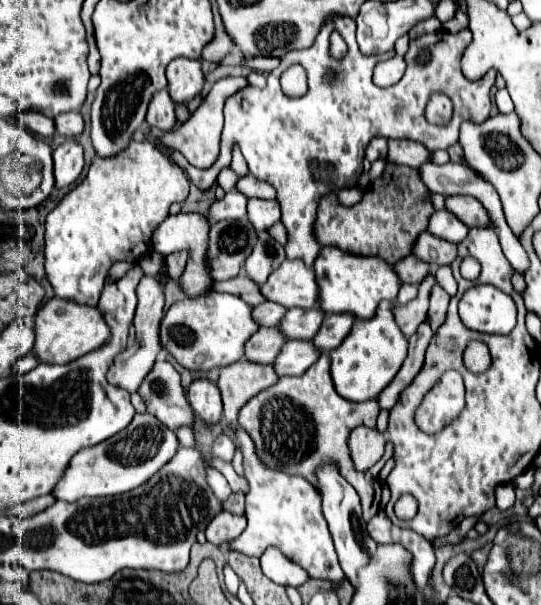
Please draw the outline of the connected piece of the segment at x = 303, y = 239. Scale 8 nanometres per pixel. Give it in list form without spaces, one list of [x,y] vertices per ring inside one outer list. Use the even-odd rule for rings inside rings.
[[[328,16],[324,28],[320,28],[318,36],[316,36],[316,42],[306,48],[306,50],[296,50],[296,52],[288,52],[286,56],[282,56],[280,60],[280,66],[276,70],[272,70],[268,74],[268,86],[266,88],[254,88],[254,86],[246,86],[244,90],[238,90],[236,94],[232,94],[228,100],[226,100],[226,106],[224,106],[224,130],[222,130],[222,140],[220,140],[220,156],[218,160],[212,164],[212,170],[200,170],[200,168],[194,168],[190,166],[190,162],[180,154],[180,152],[174,152],[172,154],[172,162],[178,164],[180,168],[186,170],[186,174],[190,176],[190,180],[200,188],[200,190],[208,190],[218,172],[222,168],[228,166],[228,160],[230,160],[230,148],[238,142],[240,148],[242,148],[242,154],[247,160],[248,170],[252,176],[272,184],[276,188],[276,194],[278,194],[278,204],[281,208],[281,222],[286,226],[286,232],[288,232],[288,244],[284,246],[286,248],[286,258],[288,260],[304,260],[304,264],[308,264],[308,268],[314,264],[318,252],[320,252],[320,244],[316,242],[314,238],[314,218],[316,218],[316,208],[318,208],[318,202],[324,194],[328,192],[336,192],[336,190],[342,190],[342,188],[350,188],[356,184],[360,172],[362,172],[362,160],[364,160],[364,150],[366,150],[366,144],[368,140],[372,140],[374,136],[384,136],[384,138],[410,138],[414,142],[420,142],[424,144],[428,150],[438,150],[438,148],[450,148],[452,144],[458,142],[458,130],[460,130],[460,124],[462,122],[474,122],[474,124],[480,124],[484,122],[488,116],[490,116],[490,88],[494,86],[496,82],[496,70],[490,70],[482,80],[478,82],[472,82],[468,78],[464,78],[464,74],[460,72],[460,58],[462,58],[462,52],[464,48],[472,42],[472,32],[468,28],[452,34],[452,32],[432,32],[432,34],[424,34],[416,40],[410,40],[410,48],[404,56],[406,60],[406,72],[402,76],[402,80],[390,88],[378,88],[374,82],[372,82],[372,70],[378,62],[382,60],[390,60],[394,58],[394,50],[392,52],[386,52],[386,54],[380,54],[380,56],[364,56],[360,50],[358,50],[358,44],[356,44],[356,36],[354,36],[354,20],[348,18],[348,16]],[[332,30],[338,30],[346,44],[348,44],[348,54],[344,60],[334,60],[328,52],[328,38],[330,38],[330,32]],[[428,50],[430,56],[428,56],[428,62],[418,62],[418,54]],[[290,64],[302,64],[308,72],[308,92],[302,96],[302,98],[288,98],[282,88],[280,88],[280,74],[290,66]],[[334,68],[334,78],[332,80],[326,80],[326,74]],[[436,92],[442,92],[446,94],[452,104],[454,104],[454,112],[452,112],[452,120],[446,124],[446,126],[436,126],[436,124],[430,124],[426,122],[426,116],[424,116],[424,110],[426,110],[426,104],[430,100],[432,94]]]

